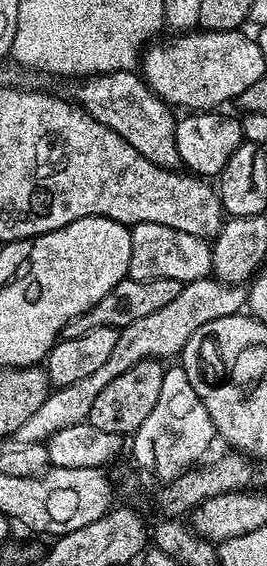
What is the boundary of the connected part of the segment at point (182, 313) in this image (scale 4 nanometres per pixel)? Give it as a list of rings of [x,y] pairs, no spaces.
[[[207,277],[197,279],[191,283],[183,283],[176,301],[164,305],[164,309],[156,309],[156,313],[148,313],[148,317],[140,317],[132,321],[132,325],[121,328],[116,337],[116,345],[105,363],[81,381],[73,385],[53,388],[50,396],[20,425],[16,438],[20,441],[45,443],[52,437],[52,433],[60,433],[60,429],[68,429],[68,425],[80,425],[90,418],[90,410],[96,397],[114,378],[120,377],[127,369],[132,369],[136,361],[156,359],[170,361],[173,357],[181,356],[184,345],[188,345],[188,337],[200,329],[200,325],[208,325],[208,321],[216,321],[216,317],[237,315],[247,306],[248,291],[245,286],[222,283],[219,279]]]

